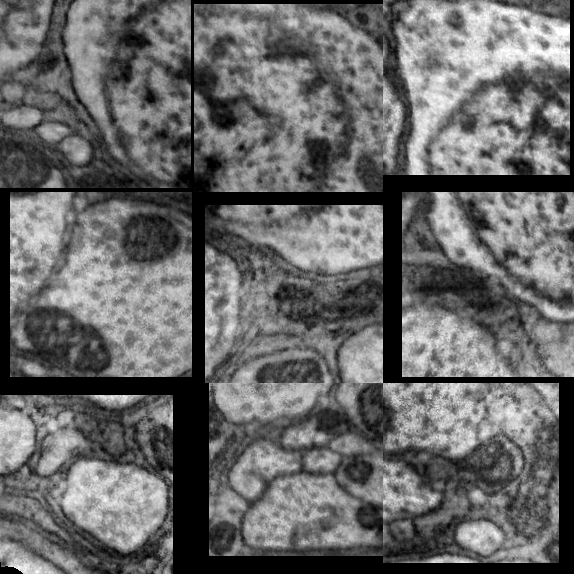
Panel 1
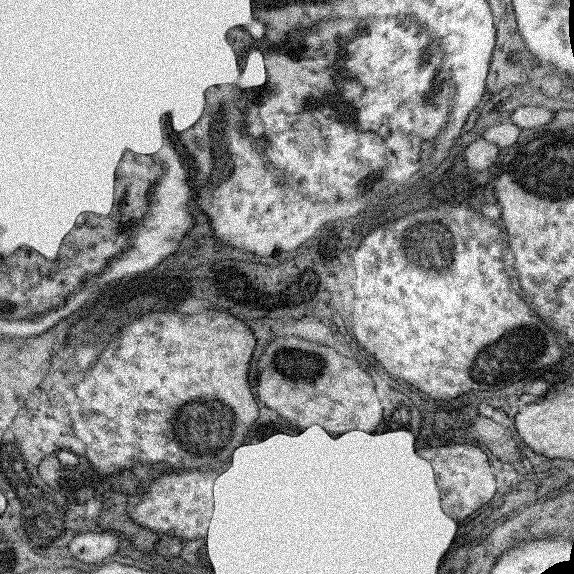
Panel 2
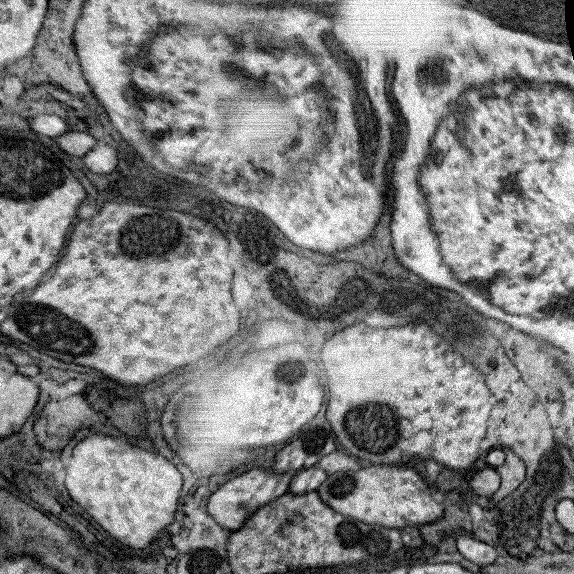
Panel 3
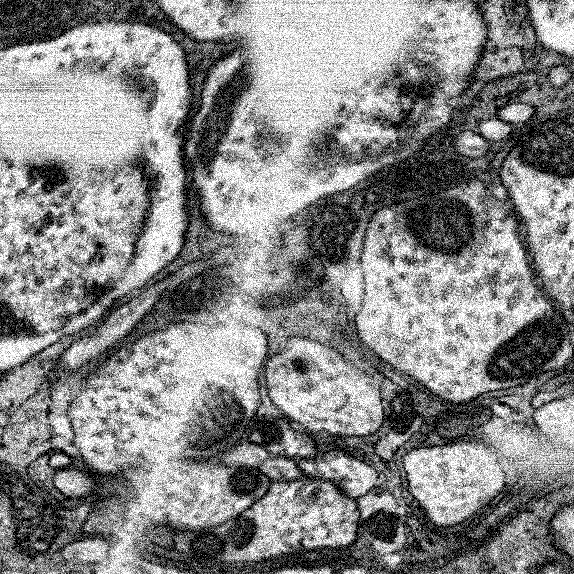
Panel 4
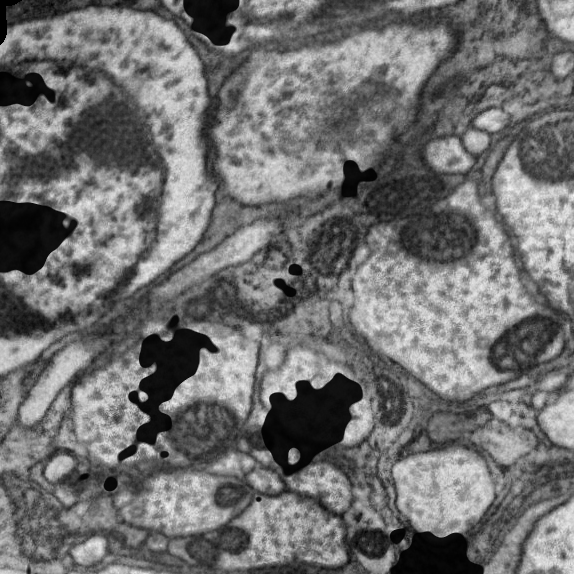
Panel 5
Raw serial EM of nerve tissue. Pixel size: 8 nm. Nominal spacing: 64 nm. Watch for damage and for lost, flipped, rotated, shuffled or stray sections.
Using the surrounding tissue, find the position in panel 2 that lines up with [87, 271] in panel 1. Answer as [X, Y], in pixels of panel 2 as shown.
[488, 285]

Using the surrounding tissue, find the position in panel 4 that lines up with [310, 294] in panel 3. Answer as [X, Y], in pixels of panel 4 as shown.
[270, 280]

